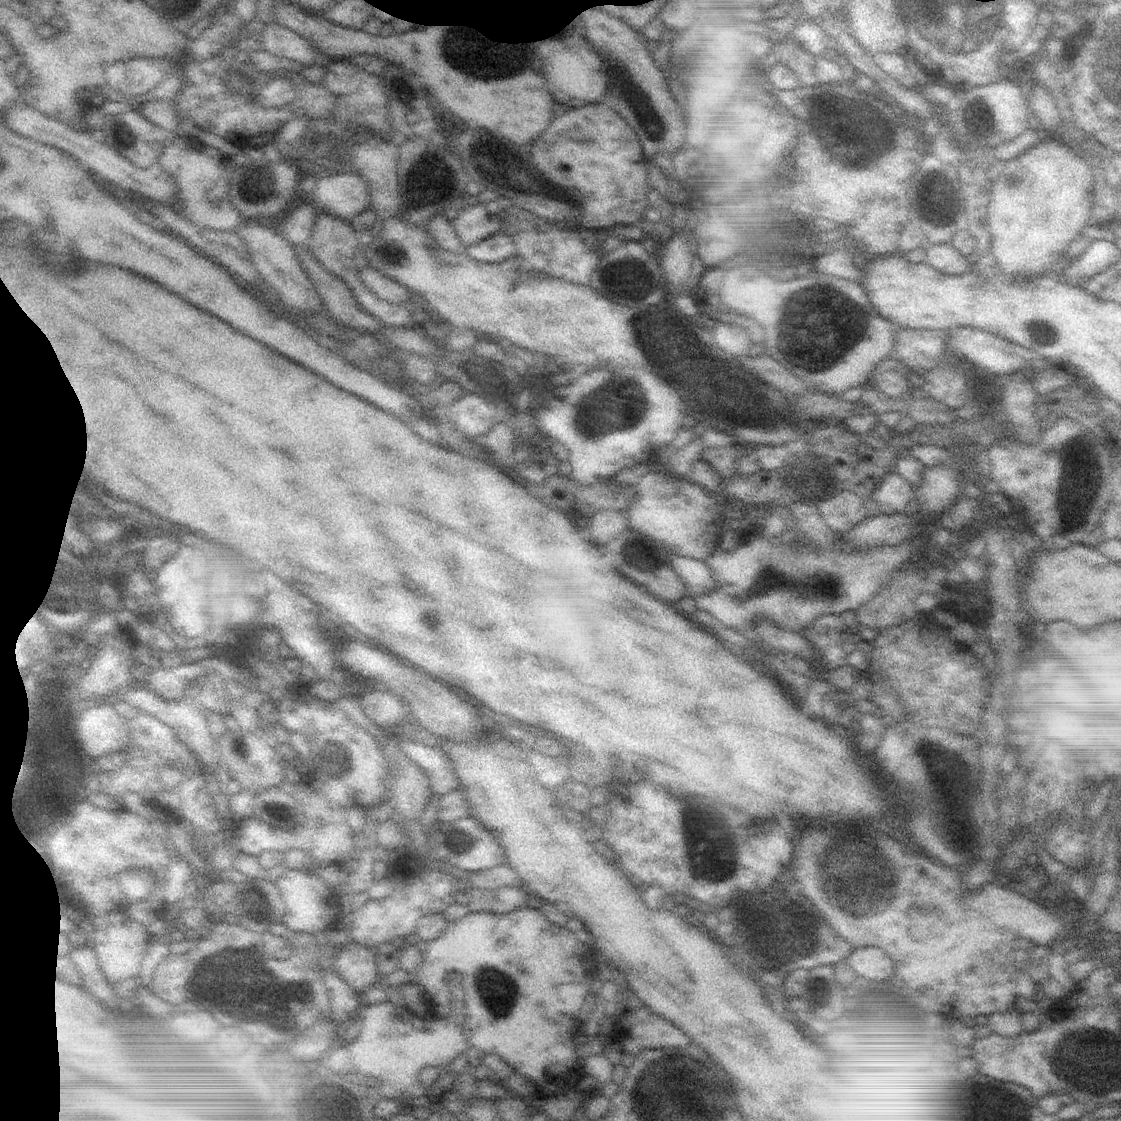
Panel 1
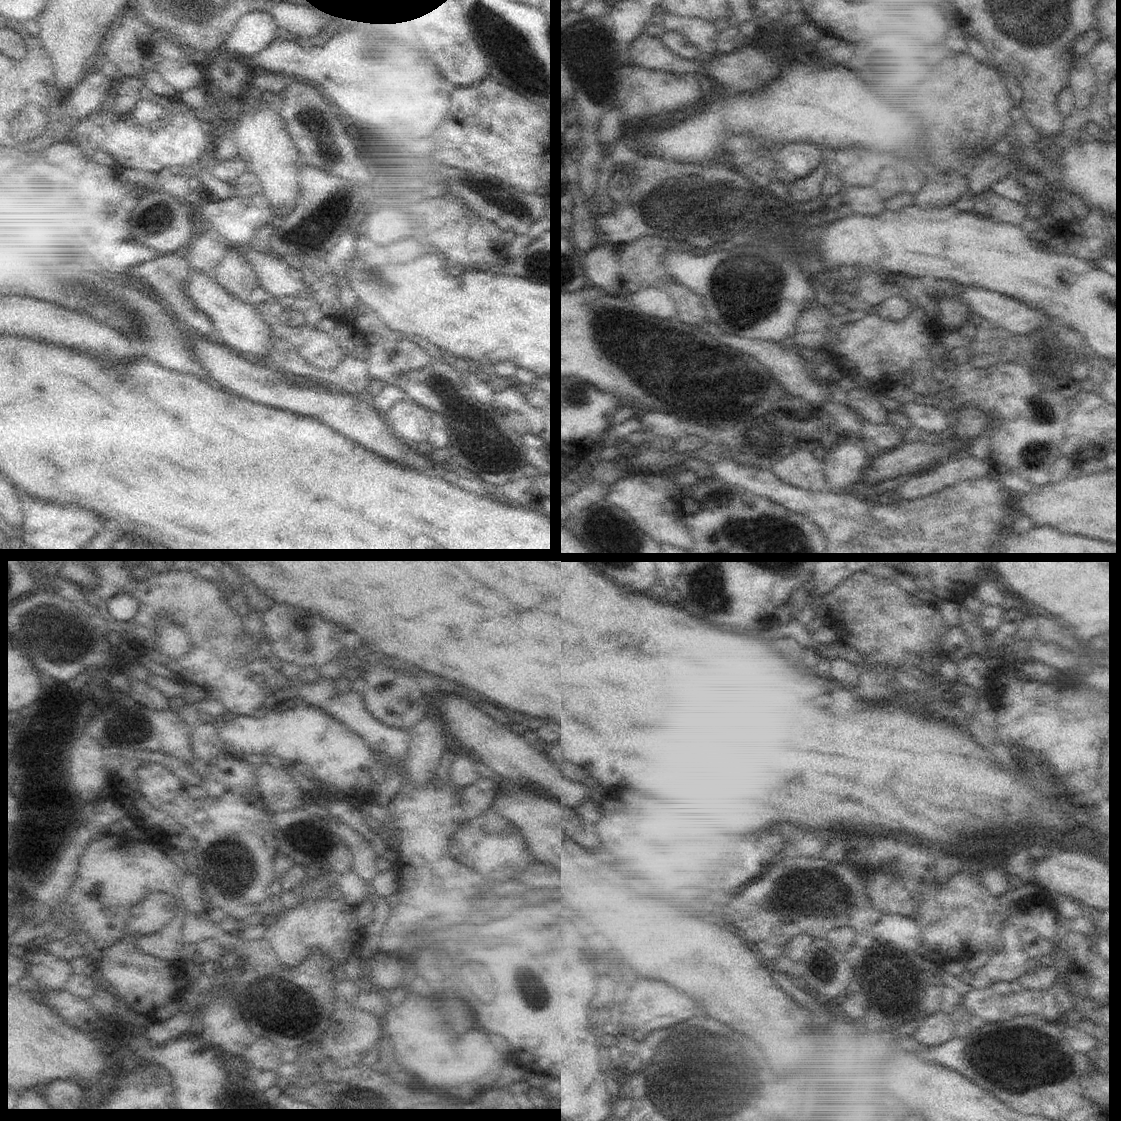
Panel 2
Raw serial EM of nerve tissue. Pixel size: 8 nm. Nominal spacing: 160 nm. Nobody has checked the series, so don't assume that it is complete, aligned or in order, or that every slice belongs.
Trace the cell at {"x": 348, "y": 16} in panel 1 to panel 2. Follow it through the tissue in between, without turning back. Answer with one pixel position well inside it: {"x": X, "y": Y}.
{"x": 255, "y": 32}

